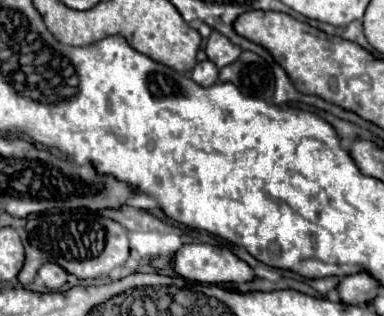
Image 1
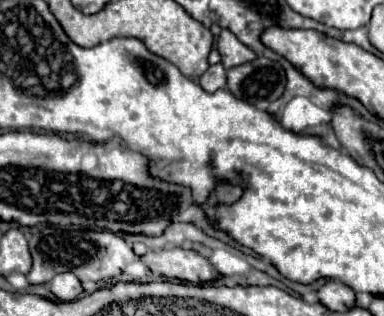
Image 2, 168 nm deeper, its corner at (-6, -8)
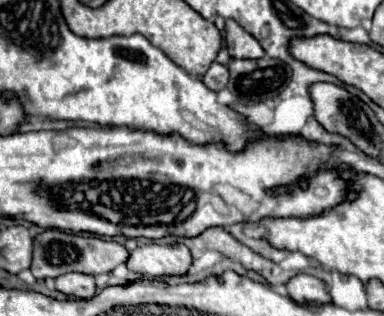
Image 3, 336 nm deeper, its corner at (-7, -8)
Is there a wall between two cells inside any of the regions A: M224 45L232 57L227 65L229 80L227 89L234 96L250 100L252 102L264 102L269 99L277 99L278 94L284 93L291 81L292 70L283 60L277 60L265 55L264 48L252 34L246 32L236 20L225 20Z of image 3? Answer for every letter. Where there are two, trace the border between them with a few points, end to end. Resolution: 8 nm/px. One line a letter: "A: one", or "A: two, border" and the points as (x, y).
A: two, border (265, 56), (259, 58), (232, 58)

